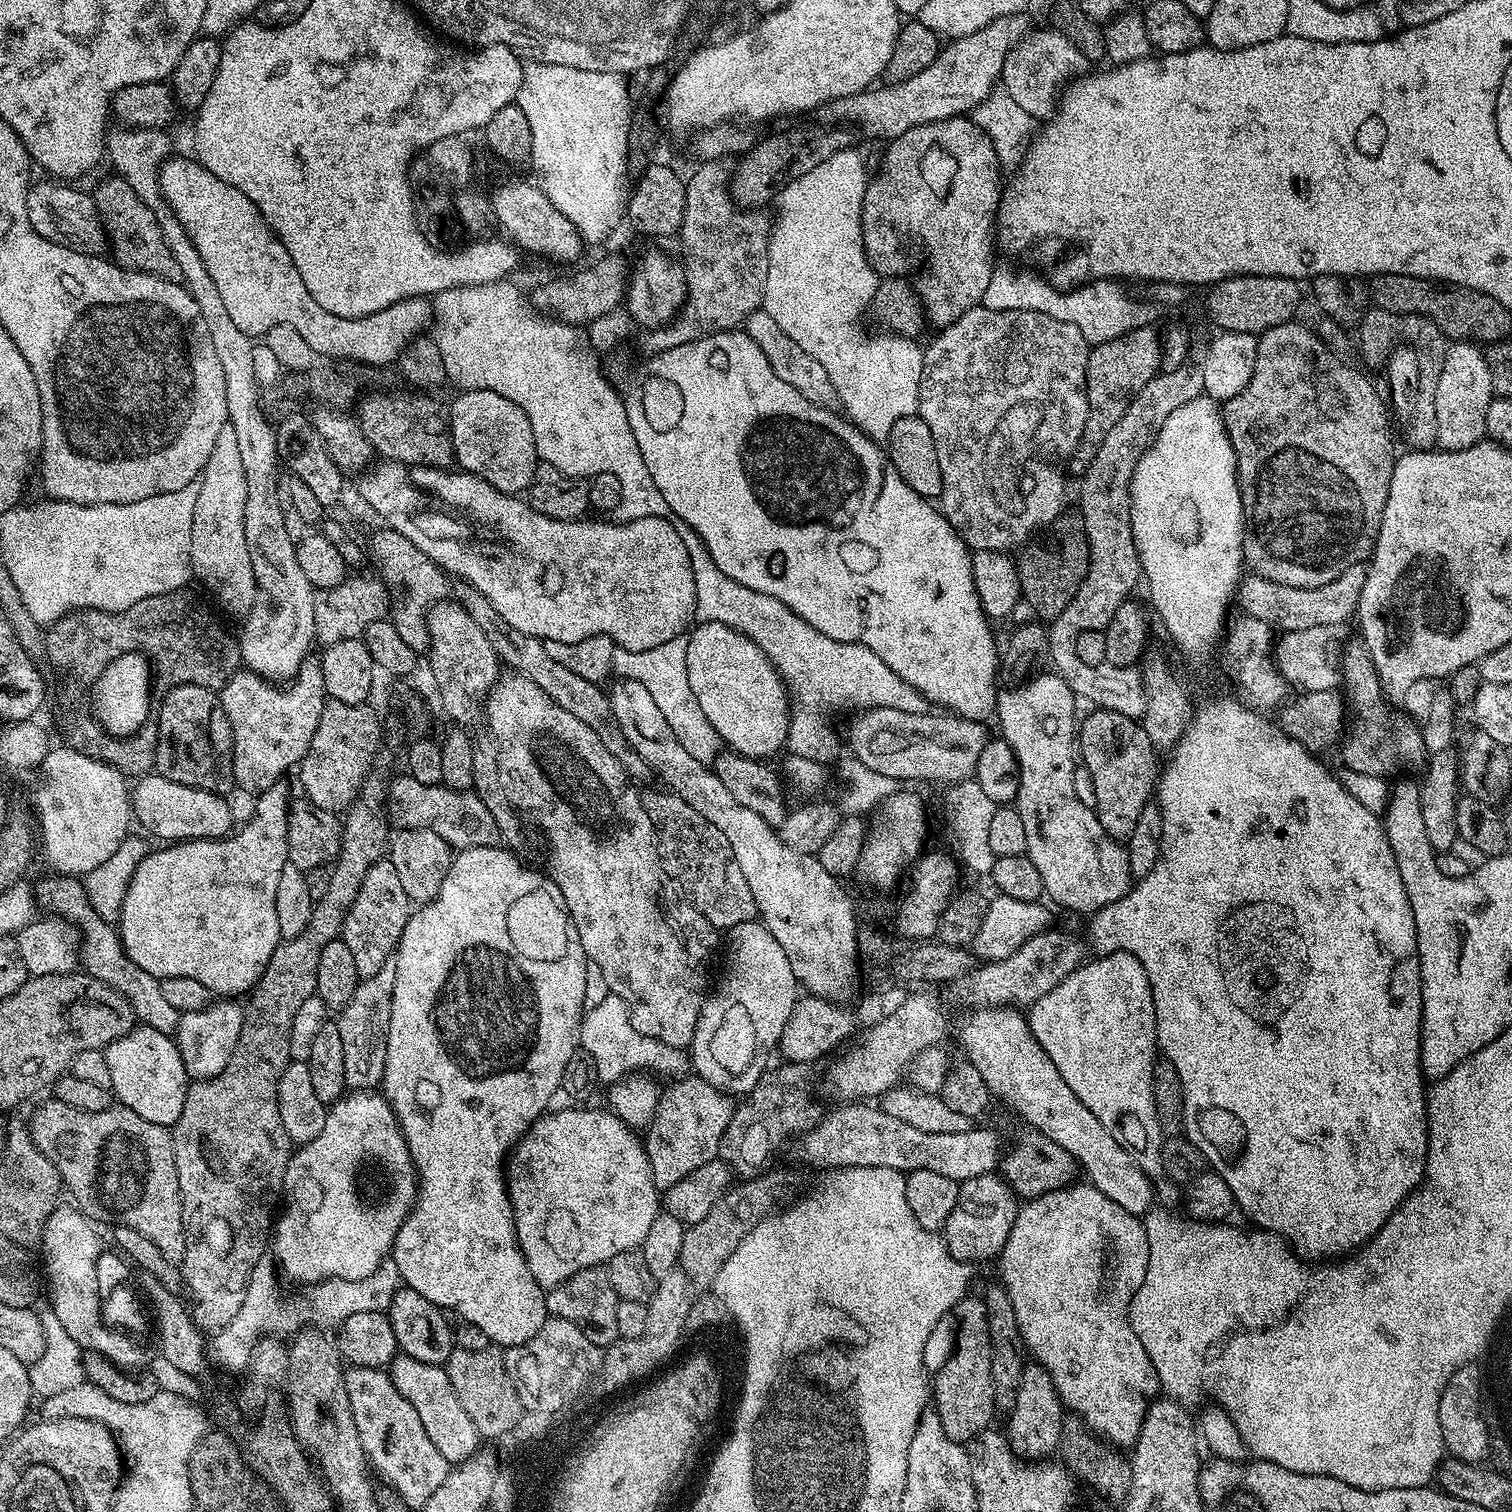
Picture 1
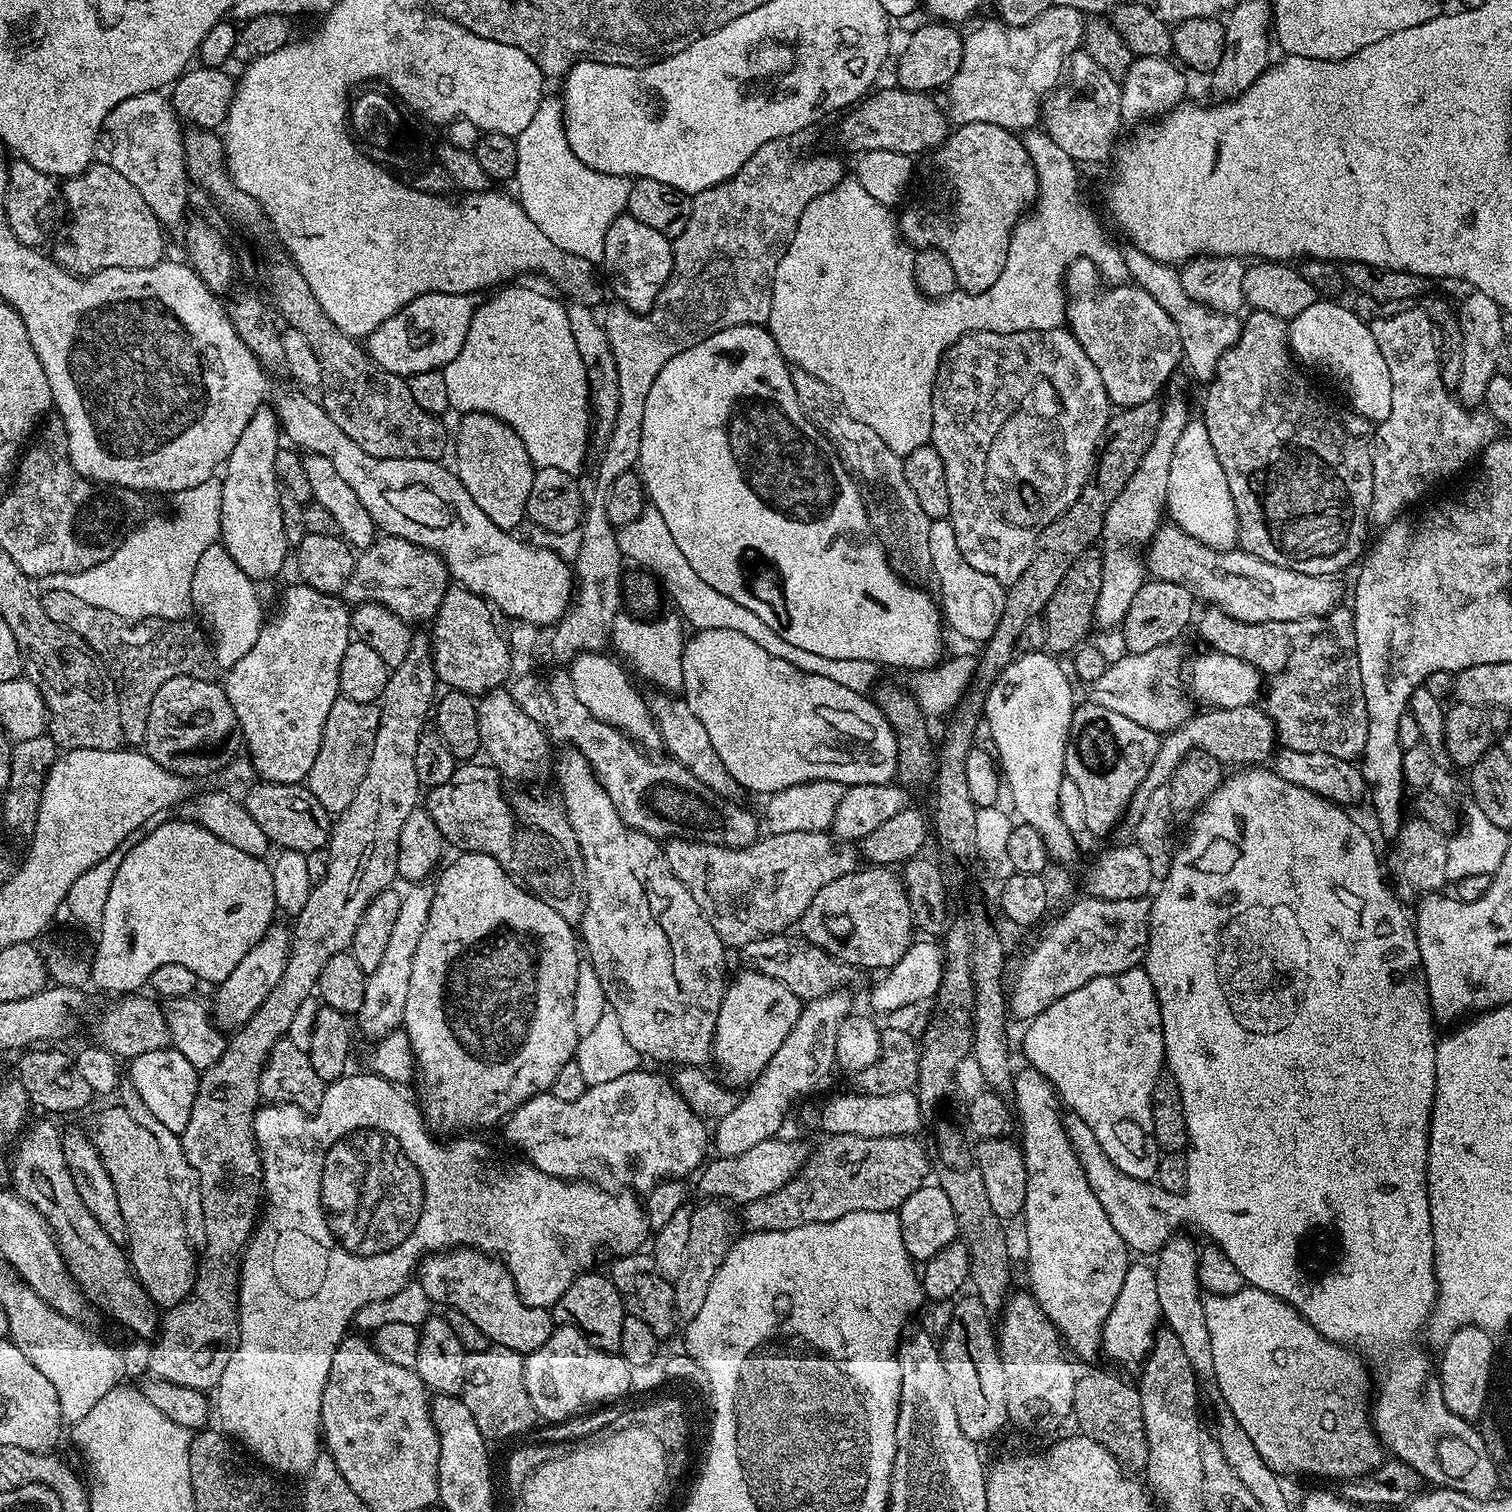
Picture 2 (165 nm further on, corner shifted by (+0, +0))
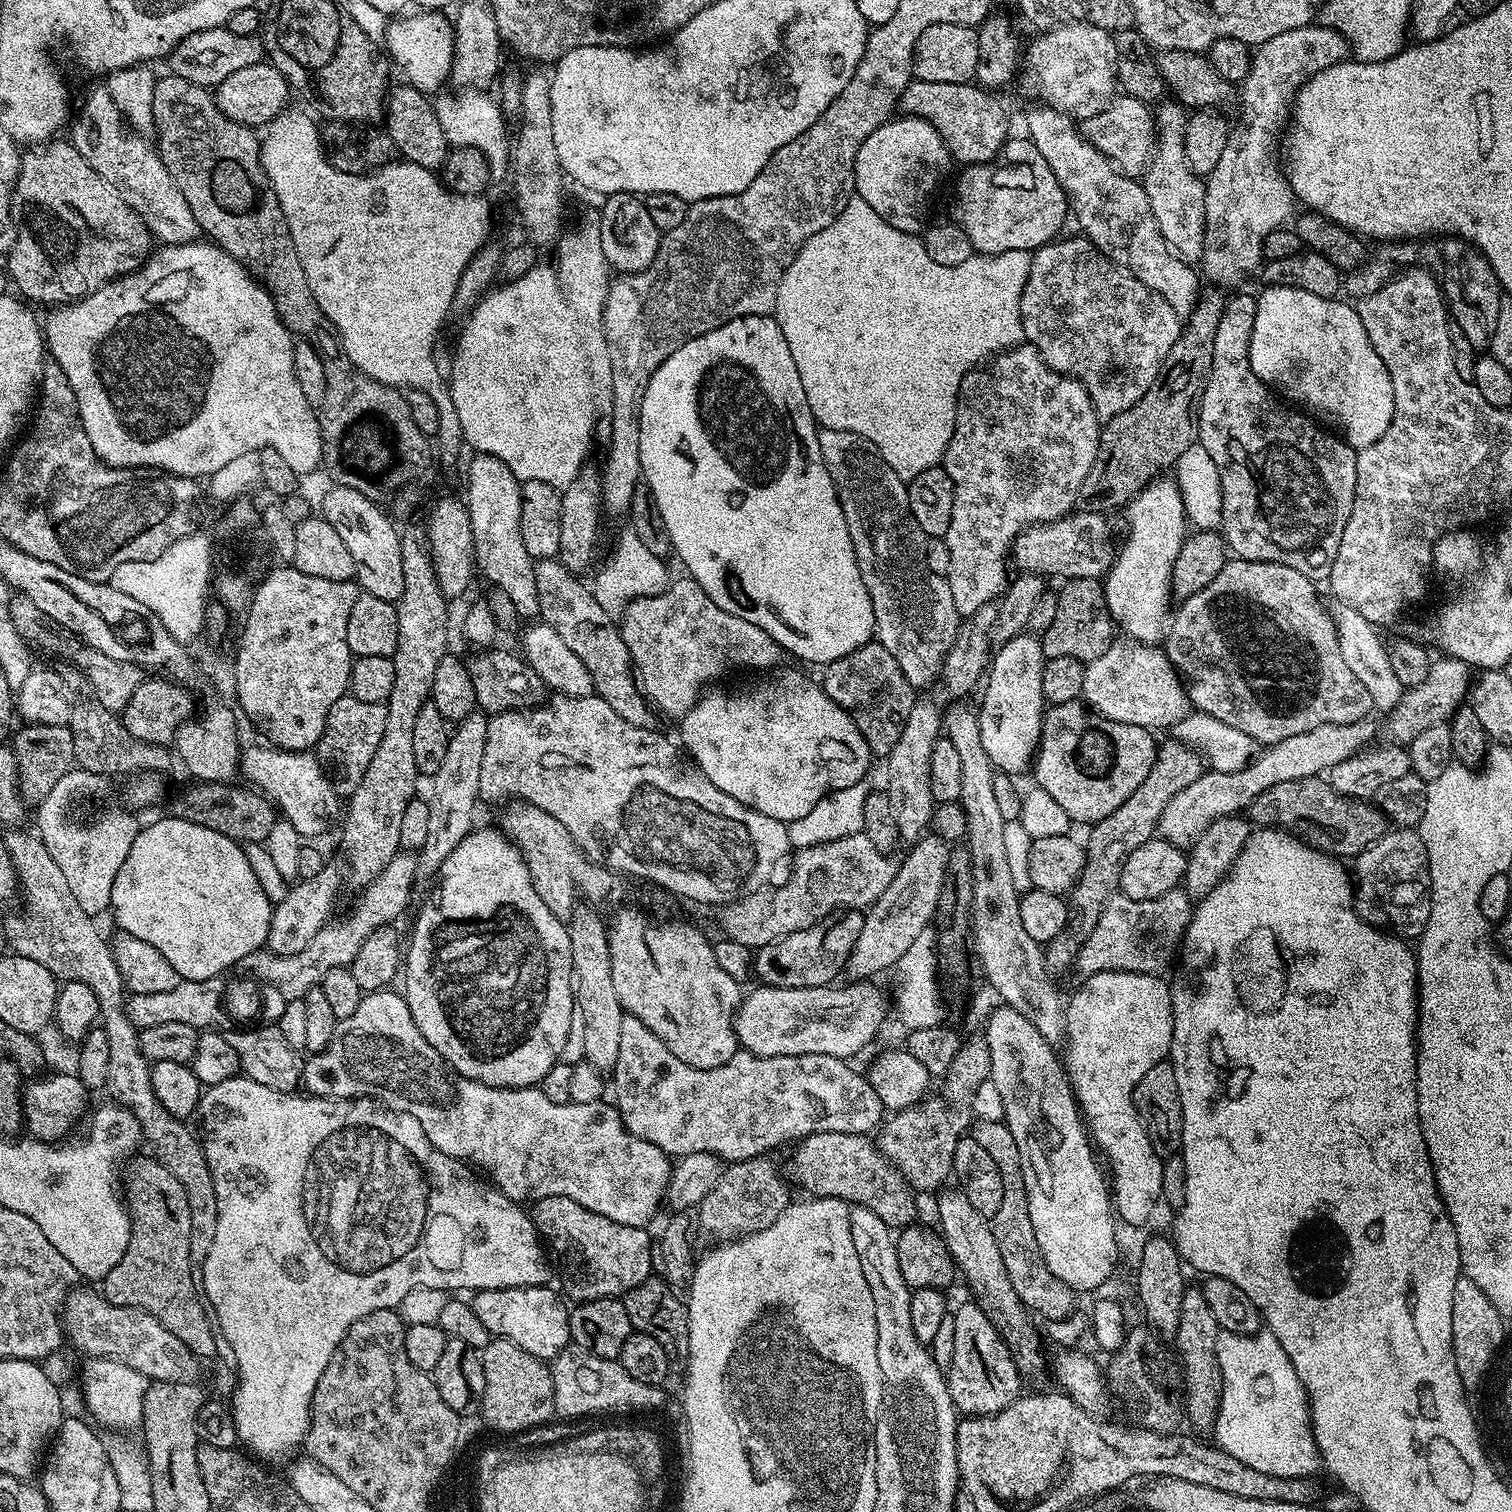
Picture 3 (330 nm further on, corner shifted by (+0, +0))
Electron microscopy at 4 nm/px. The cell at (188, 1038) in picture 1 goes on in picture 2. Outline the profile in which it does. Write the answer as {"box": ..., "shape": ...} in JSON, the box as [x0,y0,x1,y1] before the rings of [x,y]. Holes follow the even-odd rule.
{"box":[214,922,292,1030],"shape":[[[274,922],[266,930],[266,934],[256,945],[234,966],[229,976],[219,981],[216,992],[216,1012],[214,1008],[214,1023],[221,1030],[235,1030],[251,1018],[262,1002],[278,986],[278,978],[282,978],[282,970],[286,970],[288,955],[292,949],[292,937],[289,929],[283,928],[280,922]]]}

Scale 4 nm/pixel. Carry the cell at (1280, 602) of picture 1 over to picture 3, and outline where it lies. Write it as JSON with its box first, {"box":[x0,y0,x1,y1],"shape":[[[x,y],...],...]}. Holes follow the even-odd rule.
{"box":[1012,510,1116,580],"shape":[[[1076,510],[1056,520],[1027,528],[1012,544],[1012,560],[1021,567],[1021,571],[1030,574],[1052,574],[1064,580],[1074,577],[1101,579],[1112,568],[1116,553],[1114,544],[1112,548],[1107,520],[1101,513]]]}

